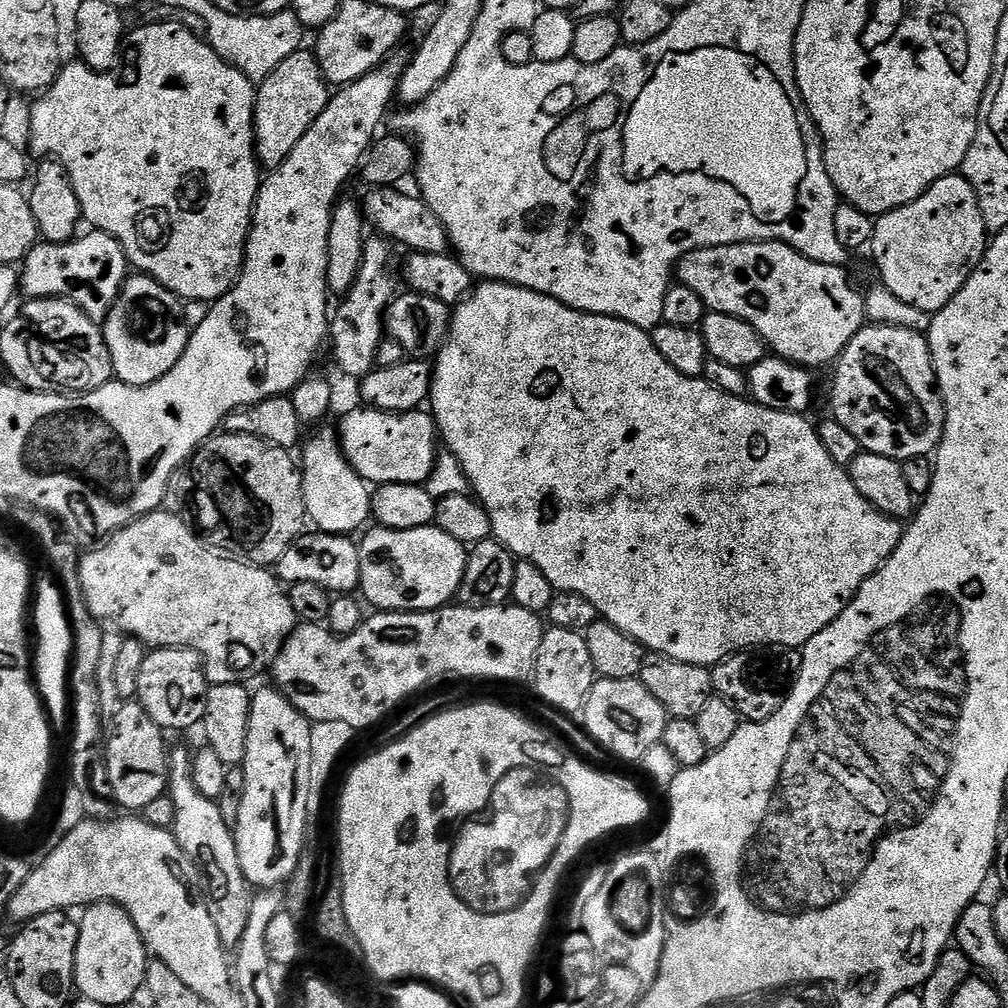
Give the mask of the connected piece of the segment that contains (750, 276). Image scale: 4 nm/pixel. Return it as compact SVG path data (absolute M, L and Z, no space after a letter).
M753 242L751 244L723 244L713 248L699 248L686 254L676 265L674 276L679 283L690 286L702 298L708 312L730 314L742 318L764 339L765 345L782 360L817 370L840 359L844 347L866 323L866 300L856 293L848 281L845 269L839 264L823 264L795 252L789 244Z

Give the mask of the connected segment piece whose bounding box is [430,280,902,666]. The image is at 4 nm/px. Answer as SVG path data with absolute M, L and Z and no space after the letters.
M486 280L477 283L465 300L461 300L459 304L455 305L452 323L448 325L448 339L434 357L431 404L430 415L436 422L439 439L442 441L443 447L452 452L454 458L458 458L468 479L469 489L480 501L486 514L490 514L492 536L501 544L506 545L512 551L513 556L534 562L534 566L538 566L538 570L542 570L542 574L546 574L546 578L550 578L556 592L582 594L582 598L586 598L586 602L593 604L603 619L618 630L625 632L630 638L643 644L648 652L660 652L678 662L711 666L717 664L719 660L725 660L733 652L743 652L774 644L797 650L803 649L804 645L810 642L810 638L814 638L814 634L818 634L823 628L830 626L830 622L834 622L840 617L842 610L856 597L856 592L862 586L862 582L870 579L887 562L890 554L894 554L902 535L901 521L878 511L869 500L862 498L862 494L858 494L858 486L854 486L851 475L845 468L838 466L838 462L834 462L834 458L830 458L830 454L826 454L813 421L804 420L808 418L794 412L770 410L743 396L731 396L710 386L701 377L687 376L674 370L674 366L670 366L670 362L666 362L666 358L662 358L662 354L658 354L651 335L645 329L634 326L630 322L622 322L618 318L599 316L589 312L579 312L573 308L567 308L565 304L546 294L538 294L534 290L519 288L513 284L503 284L501 280Z

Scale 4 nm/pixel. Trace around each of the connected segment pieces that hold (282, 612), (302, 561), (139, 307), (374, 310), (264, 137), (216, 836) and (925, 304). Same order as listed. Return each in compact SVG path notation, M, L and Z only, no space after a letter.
M163 510L151 512L149 516L143 516L140 520L136 520L128 525L128 527L113 532L103 543L96 546L101 546L101 548L96 548L93 552L88 553L85 551L79 557L82 594L85 596L85 602L88 604L89 613L96 621L103 622L105 625L108 623L108 626L111 626L113 629L119 630L121 633L127 634L131 639L139 640L141 644L151 646L153 649L192 648L200 655L200 659L204 662L204 672L208 676L209 685L247 685L249 683L248 680L254 679L259 672L267 673L271 669L272 663L276 660L276 655L280 653L281 648L284 646L285 638L288 637L289 632L298 623L294 610L288 601L285 585L267 567L250 564L246 560L238 560L213 550L195 531L192 533L180 519L181 517L174 512Z
M312 530L299 536L288 547L286 554L282 554L275 564L274 572L288 586L298 582L314 582L329 594L352 594L360 586L360 549L357 541L347 535Z
M129 275L105 318L102 331L110 350L115 379L130 386L146 386L158 382L171 368L188 345L190 329L184 318L184 304L153 276Z
M368 238L364 242L362 266L354 286L335 305L330 316L330 352L336 364L348 376L362 378L376 367L376 355L381 340L385 339L384 312L398 295L398 272L392 269L393 245L383 238Z
M312 50L291 52L278 67L273 68L265 80L259 81L254 106L254 138L256 158L261 169L271 170L286 162L290 150L298 146L302 134L306 134L318 114L326 110L329 95L329 85L318 66L316 53Z
M173 747L168 754L170 783L166 795L176 811L174 835L176 841L196 861L202 873L202 888L206 893L210 918L214 918L214 926L218 926L218 938L222 938L225 949L232 950L242 942L242 934L250 919L253 893L248 879L242 874L242 866L238 866L233 825L224 816L223 807L217 801L206 798L200 793L198 786L194 786L192 757L193 753L184 748Z
M962 174L943 176L914 202L875 221L870 253L880 271L879 283L906 306L918 306L929 314L940 312L962 290L990 243L974 186Z

